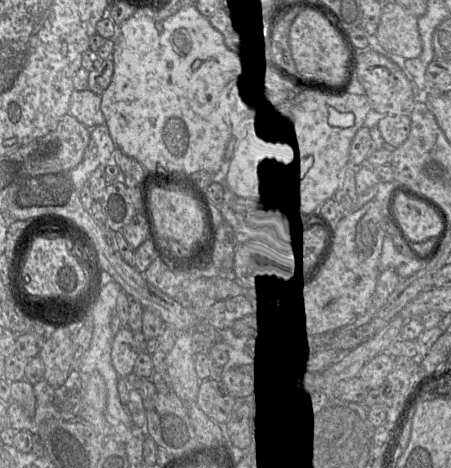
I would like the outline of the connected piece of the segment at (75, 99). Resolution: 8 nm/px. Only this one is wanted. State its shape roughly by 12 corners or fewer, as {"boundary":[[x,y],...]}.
{"boundary":[[74,90],[68,114],[89,129],[103,125],[101,95]]}

